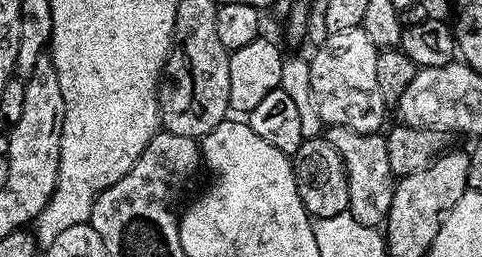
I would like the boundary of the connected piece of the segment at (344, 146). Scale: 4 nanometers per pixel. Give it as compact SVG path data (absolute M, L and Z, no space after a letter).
M331 126L324 137L336 152L340 152L340 160L348 176L348 204L352 220L365 226L381 227L388 216L388 208L392 208L392 196L396 185L396 175L392 172L392 164L388 164L388 144L381 133L365 134L352 128Z

